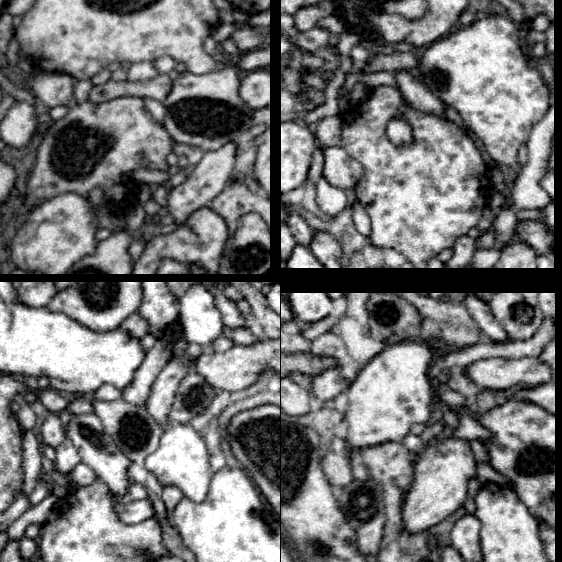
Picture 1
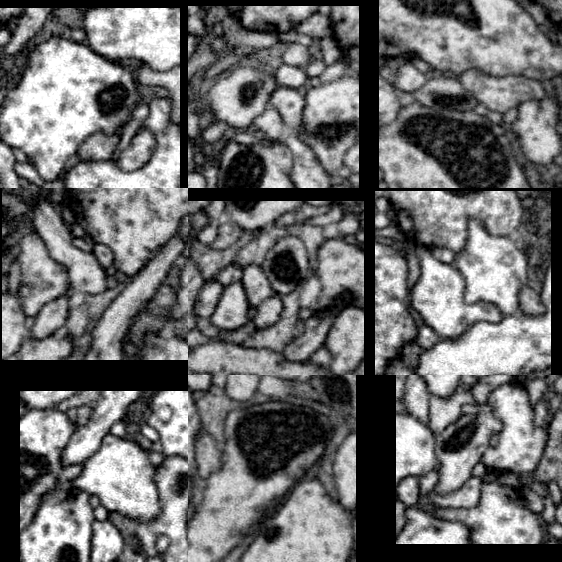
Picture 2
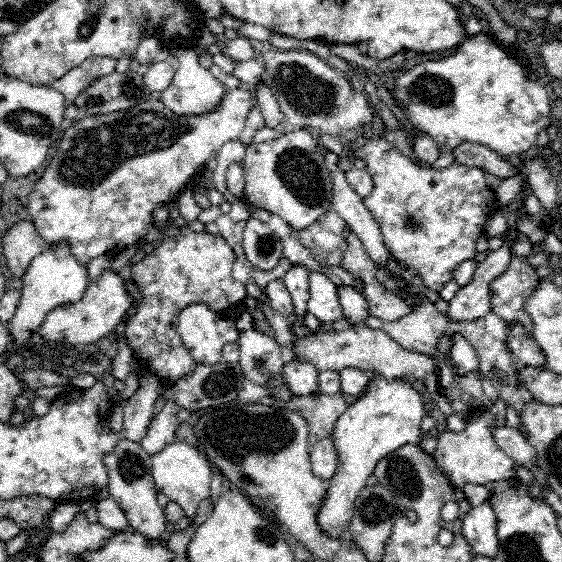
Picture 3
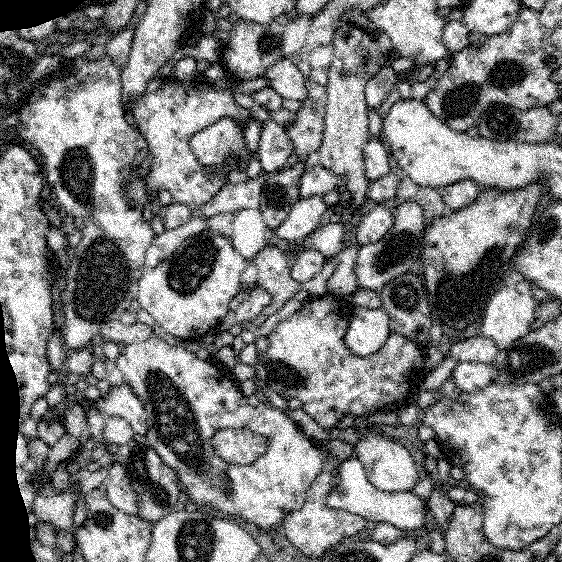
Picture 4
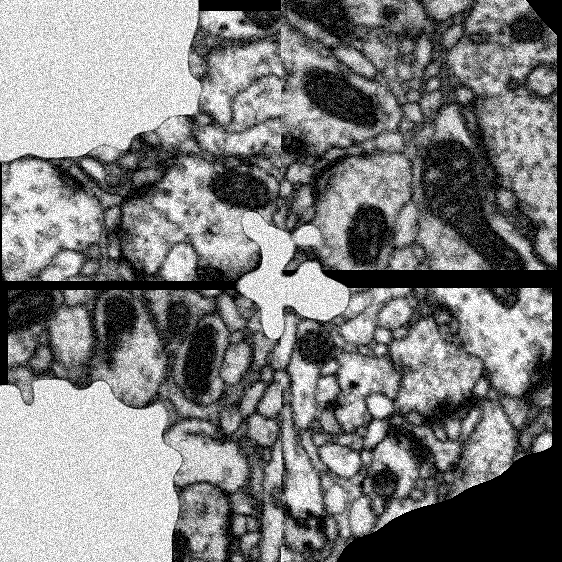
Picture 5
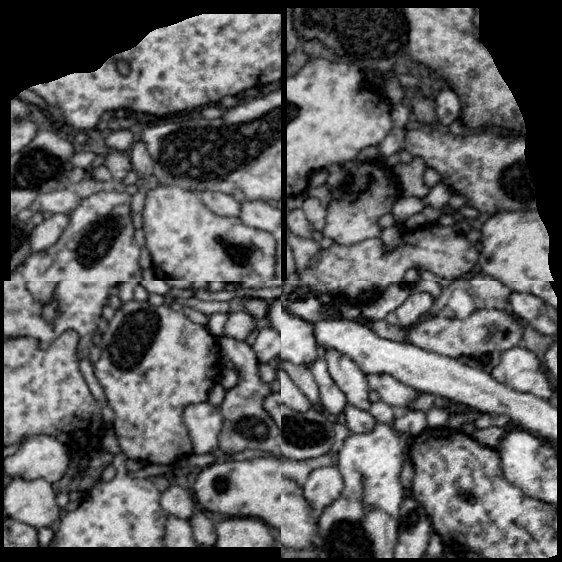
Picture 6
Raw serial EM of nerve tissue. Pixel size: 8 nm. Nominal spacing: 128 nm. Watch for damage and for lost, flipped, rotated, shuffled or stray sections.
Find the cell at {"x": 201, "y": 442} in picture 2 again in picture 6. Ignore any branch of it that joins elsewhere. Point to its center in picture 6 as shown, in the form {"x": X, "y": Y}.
{"x": 323, "y": 487}

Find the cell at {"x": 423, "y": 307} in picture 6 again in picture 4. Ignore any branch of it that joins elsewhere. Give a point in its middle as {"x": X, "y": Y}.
{"x": 285, "y": 77}

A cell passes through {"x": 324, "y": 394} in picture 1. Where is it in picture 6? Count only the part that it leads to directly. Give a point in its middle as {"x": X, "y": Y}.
{"x": 395, "y": 393}

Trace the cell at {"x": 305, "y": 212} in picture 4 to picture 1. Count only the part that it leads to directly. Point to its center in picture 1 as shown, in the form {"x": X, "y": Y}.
{"x": 310, "y": 301}

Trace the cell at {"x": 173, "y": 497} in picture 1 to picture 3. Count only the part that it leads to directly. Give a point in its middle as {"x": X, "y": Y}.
{"x": 174, "y": 513}

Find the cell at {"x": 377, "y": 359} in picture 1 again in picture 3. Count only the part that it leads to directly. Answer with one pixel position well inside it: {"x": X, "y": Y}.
{"x": 390, "y": 414}

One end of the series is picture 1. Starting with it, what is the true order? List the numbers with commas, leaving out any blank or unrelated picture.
1, 2, 3, 4, 5, 6

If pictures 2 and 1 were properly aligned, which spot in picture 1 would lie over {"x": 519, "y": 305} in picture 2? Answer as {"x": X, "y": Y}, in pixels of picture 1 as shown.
{"x": 29, "y": 303}

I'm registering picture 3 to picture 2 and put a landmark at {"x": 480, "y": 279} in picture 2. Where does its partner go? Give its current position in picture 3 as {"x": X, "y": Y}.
{"x": 69, "y": 276}

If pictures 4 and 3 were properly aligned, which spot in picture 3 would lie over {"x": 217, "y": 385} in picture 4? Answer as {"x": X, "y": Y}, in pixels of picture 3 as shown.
{"x": 183, "y": 181}

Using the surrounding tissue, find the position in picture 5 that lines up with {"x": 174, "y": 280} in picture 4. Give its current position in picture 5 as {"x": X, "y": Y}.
{"x": 380, "y": 211}

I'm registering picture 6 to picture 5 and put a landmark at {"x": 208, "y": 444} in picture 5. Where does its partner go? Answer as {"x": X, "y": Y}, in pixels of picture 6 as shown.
{"x": 366, "y": 437}

